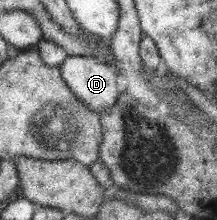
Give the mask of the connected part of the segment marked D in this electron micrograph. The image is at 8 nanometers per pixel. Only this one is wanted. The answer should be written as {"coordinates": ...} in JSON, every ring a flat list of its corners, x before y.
{"coordinates":[[68,56,59,69,69,90,77,95,77,99,80,99,91,112,101,115,109,112,117,103,120,92,117,88,118,73,114,66,100,62,93,56]]}

